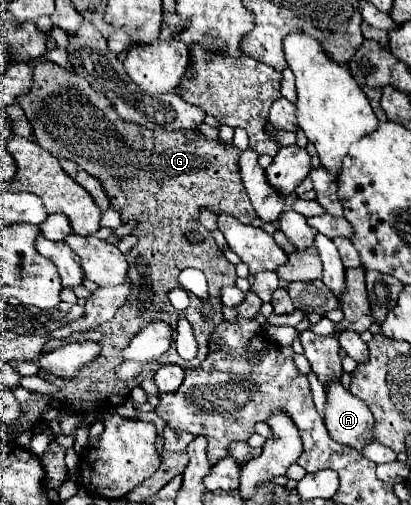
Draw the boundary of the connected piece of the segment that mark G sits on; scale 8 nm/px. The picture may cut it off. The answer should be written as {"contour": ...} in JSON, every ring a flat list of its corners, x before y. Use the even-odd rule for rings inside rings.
{"contour":[[44,60,44,62,36,62,34,66,34,76,32,76,32,88,26,96,20,96,18,98,18,104,22,106,22,110,26,112,26,118,30,120,32,128,34,128,34,134,36,134,36,140,38,144,52,152,56,158,68,158,72,162,76,162,82,170,86,170,88,174,96,176,102,180,104,184,104,190,106,194,110,196,110,204,114,208,120,208,122,210,122,222,128,222,128,220,136,220,138,226,134,230,134,234,138,236,138,244,130,248,130,252,126,254,126,260,130,264,128,268,128,278,134,282,134,290,132,294,128,296,128,300,124,302,122,308,118,308,118,312,114,314,114,318,98,328,92,328,90,332,82,332,80,340,94,340,98,344,102,344,102,354,96,362,84,366,78,374,78,378,72,378,72,380,66,380,66,378,56,378,56,376,48,376,46,370,40,370,40,378,52,382,58,386,58,394,52,396,52,400,56,400,56,406,70,406,74,412,100,412,100,410,106,410,106,408,112,408,112,406,118,406,122,404,130,390,134,386,140,384,140,380,116,380,116,372,114,368,118,366,120,362,120,350,128,344,128,340,142,328,146,326,148,322,152,320,164,320,168,322,170,326,176,326,176,320,180,316,188,318,192,328,194,328,194,336,196,336,196,342,198,342,198,356,190,362,182,360,176,352,174,346,170,346,170,350,158,358,158,360,152,360,152,364,144,364,142,368,142,378,152,378,154,372,158,370,160,364,178,364,182,368,194,368,198,364,204,362,206,354,208,354,208,338,210,338,210,332,220,324,222,318,222,312,220,312,220,290,224,286,230,286,236,282,236,268,234,264,230,264,224,254,220,252,220,248,215,243,212,234,206,228,202,226,192,226,196,224,198,220,194,220,198,216,198,210,200,208,210,208,212,212,216,214,222,214,222,212,228,212,232,216,236,216,240,222,252,222,256,218,256,210,252,208,252,202,246,194,246,188,242,184,242,178,240,178,240,166,238,166,238,160,240,160,240,150,234,146,234,144,224,144,220,140,206,140,204,134,198,130,198,132,166,132,166,130,146,130,142,126,136,126,136,124,130,124,130,122,124,122,116,112,114,112,114,106,110,104,110,100,92,90,92,86,82,78,82,76,76,76,74,72,68,72,64,68,60,68,58,64,50,62,50,60],[188,232,198,232,202,236,202,242,190,242,186,238],[184,268,198,268,206,274,206,280,208,280,208,302,212,306,212,318,206,320,204,314,202,314,202,302,198,298,192,298,190,300,190,306,188,306,188,312,178,312,170,302,168,302,168,292,172,288,178,288,178,274,184,270]]}

